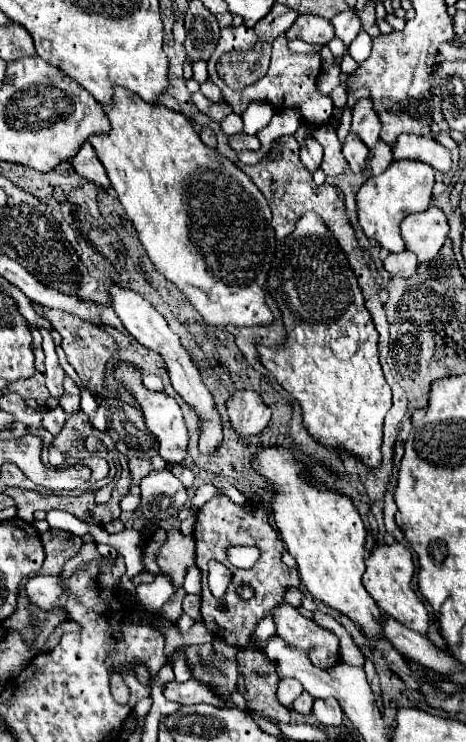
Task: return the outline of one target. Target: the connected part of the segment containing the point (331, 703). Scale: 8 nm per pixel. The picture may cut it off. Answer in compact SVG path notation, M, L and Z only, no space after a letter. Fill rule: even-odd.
M321 698L313 702L313 716L323 726L341 726L343 710L335 698Z

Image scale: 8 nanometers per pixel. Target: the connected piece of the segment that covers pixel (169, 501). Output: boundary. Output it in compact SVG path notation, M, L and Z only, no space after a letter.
M153 470L139 482L143 516L159 522L175 516L187 502L187 488L171 474L171 470Z

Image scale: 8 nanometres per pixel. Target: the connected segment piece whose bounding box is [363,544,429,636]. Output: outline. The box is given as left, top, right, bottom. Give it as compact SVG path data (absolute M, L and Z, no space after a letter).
M403 544L377 546L365 564L367 564L367 570L363 574L363 586L373 596L373 600L379 604L379 608L387 616L391 616L397 622L401 622L403 626L407 626L409 630L415 630L415 632L427 636L429 612L425 610L425 604L421 602L421 598L411 588L411 578L415 572L411 552Z

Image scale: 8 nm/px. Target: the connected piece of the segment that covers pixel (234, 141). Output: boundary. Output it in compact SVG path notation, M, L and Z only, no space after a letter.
M235 134L235 136L229 136L229 144L235 152L239 150L259 150L261 148L261 142L259 140L251 140L249 134Z

